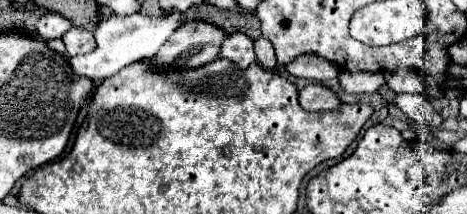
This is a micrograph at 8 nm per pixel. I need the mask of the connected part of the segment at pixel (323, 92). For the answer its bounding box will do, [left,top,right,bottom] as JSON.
[299,84,341,112]

